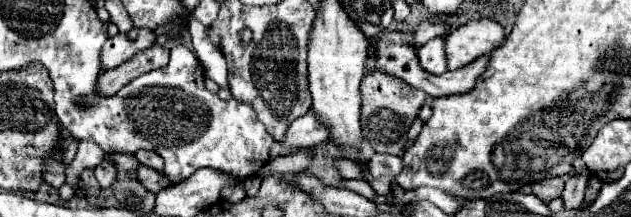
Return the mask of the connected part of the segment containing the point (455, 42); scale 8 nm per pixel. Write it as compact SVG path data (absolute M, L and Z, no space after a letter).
M487 17L469 21L445 37L447 65L449 69L461 69L475 59L489 55L503 41L505 29L501 23Z

